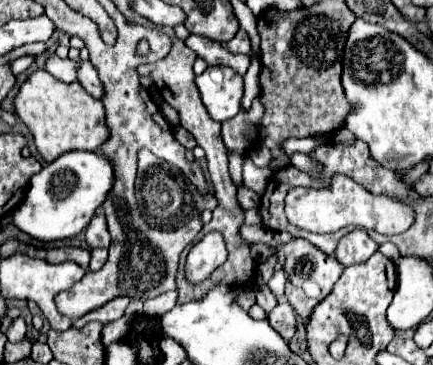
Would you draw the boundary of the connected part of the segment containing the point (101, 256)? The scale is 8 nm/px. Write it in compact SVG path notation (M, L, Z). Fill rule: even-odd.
M92 249L92 261L90 261L90 271L100 269L108 259L108 249Z

